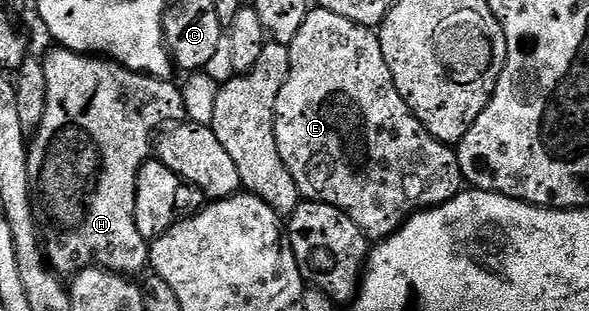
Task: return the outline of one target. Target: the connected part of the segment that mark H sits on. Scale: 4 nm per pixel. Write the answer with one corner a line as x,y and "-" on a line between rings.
63,47
53,48
49,57
43,58
46,71
46,109
42,115
42,123
36,129
28,145
28,175
34,179
34,205
37,222
42,226
43,247
46,260
57,274
75,275
84,269
93,267
107,269
109,273
121,275
143,274
150,265
150,245
142,235
138,235
138,223
134,219
134,203
136,202
136,184
140,169
153,156
154,138
165,127
173,123
183,122
186,118
186,104
183,91
175,80
162,77
150,77
146,73
135,73
133,69
120,65
115,59
101,59
96,55
75,53

